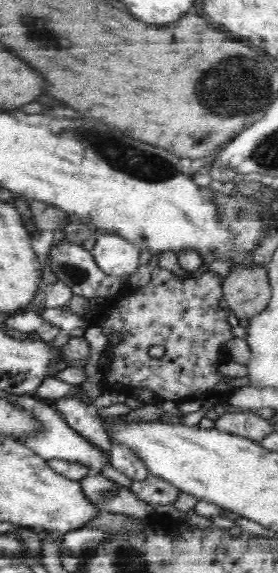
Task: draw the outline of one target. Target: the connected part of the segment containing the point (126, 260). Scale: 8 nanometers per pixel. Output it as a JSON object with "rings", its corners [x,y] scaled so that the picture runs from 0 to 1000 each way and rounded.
{"rings":[[[421,407],[342,412],[327,440],[345,464],[385,480],[471,480],[500,466],[500,429]]]}

